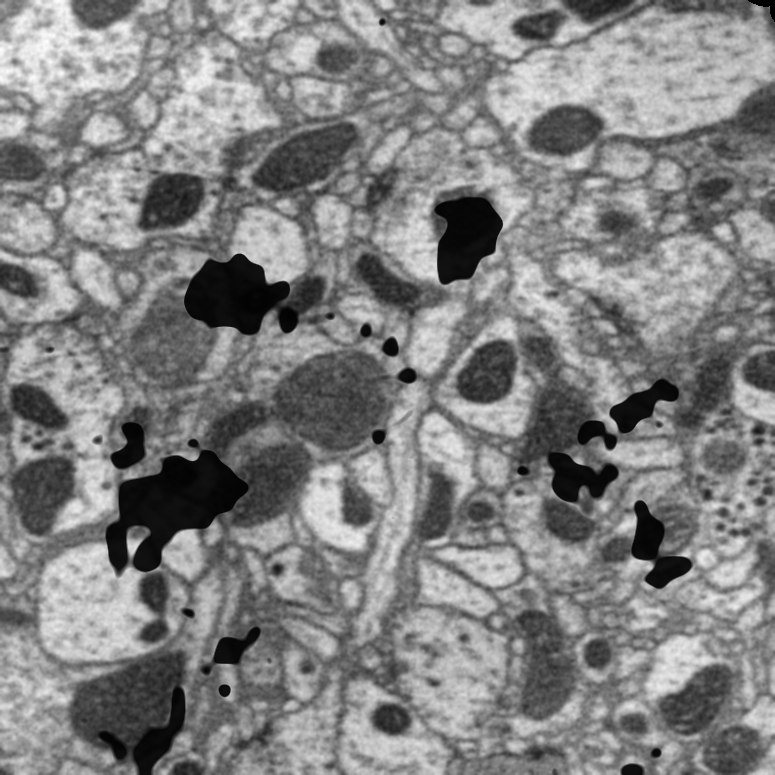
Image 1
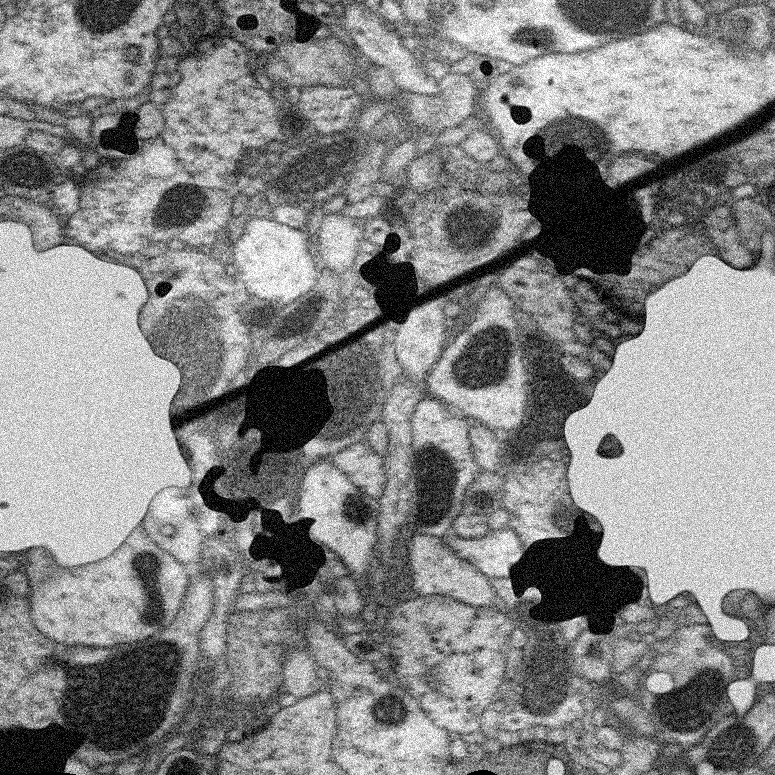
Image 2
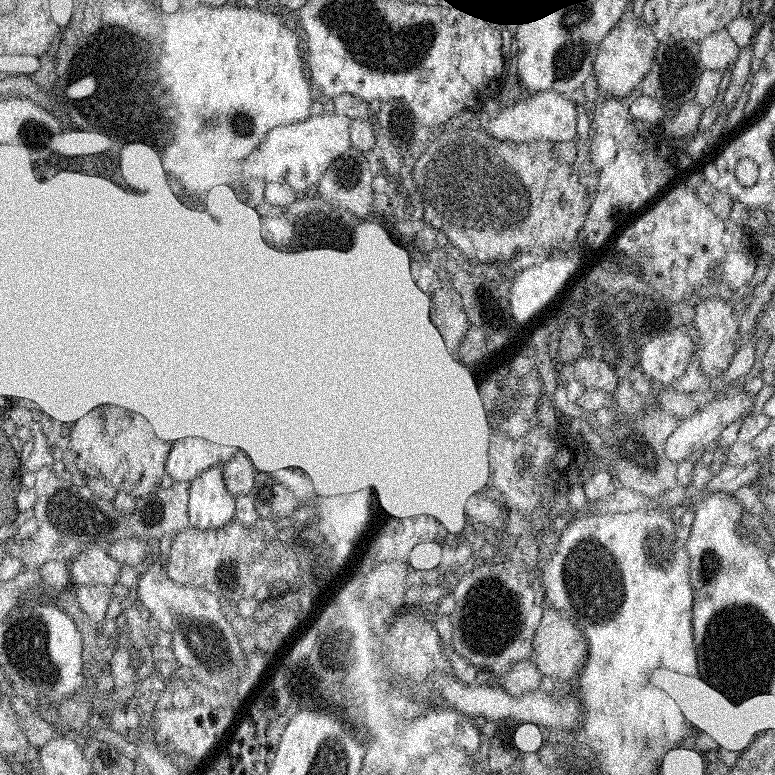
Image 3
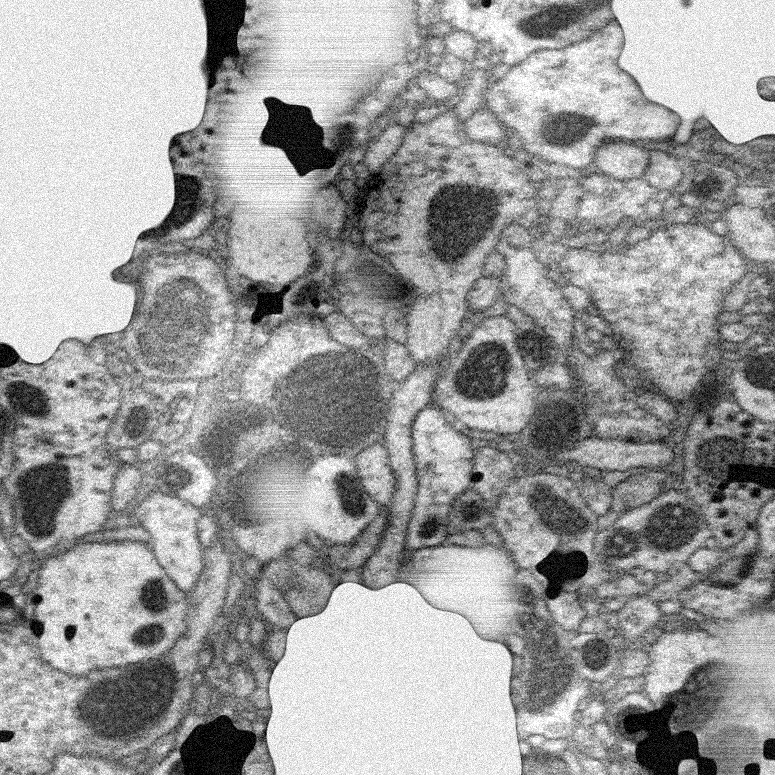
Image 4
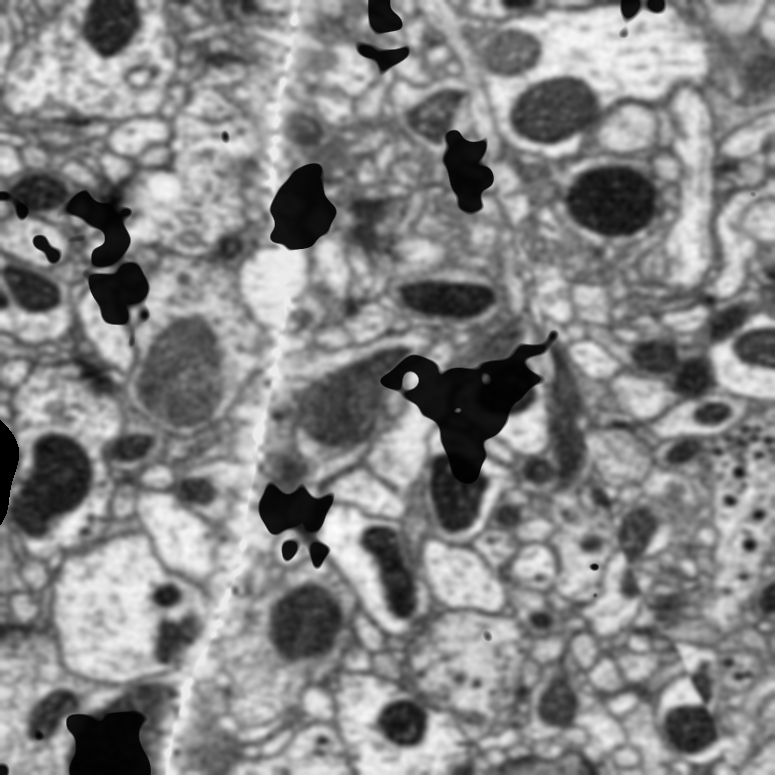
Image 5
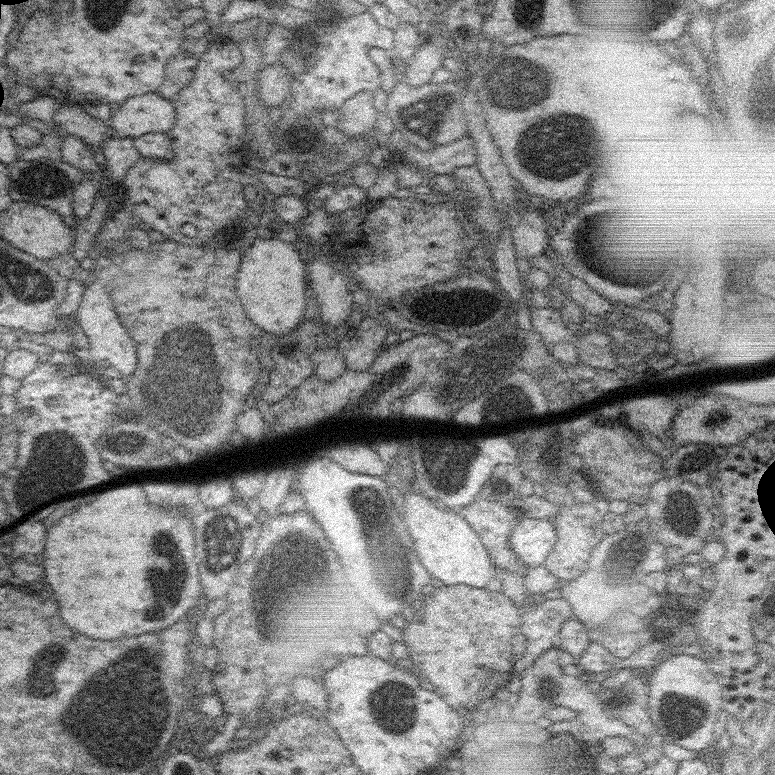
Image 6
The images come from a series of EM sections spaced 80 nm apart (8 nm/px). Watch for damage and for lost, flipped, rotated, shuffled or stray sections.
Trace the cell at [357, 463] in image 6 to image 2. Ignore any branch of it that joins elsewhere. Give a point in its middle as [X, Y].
[364, 467]

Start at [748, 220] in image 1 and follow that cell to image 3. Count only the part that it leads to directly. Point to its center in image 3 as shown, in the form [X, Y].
[447, 769]

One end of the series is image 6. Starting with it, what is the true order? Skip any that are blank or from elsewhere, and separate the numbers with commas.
6, 5, 3, 2, 1, 4

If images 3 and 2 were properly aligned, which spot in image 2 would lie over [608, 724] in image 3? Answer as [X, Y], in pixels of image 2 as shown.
[707, 122]

